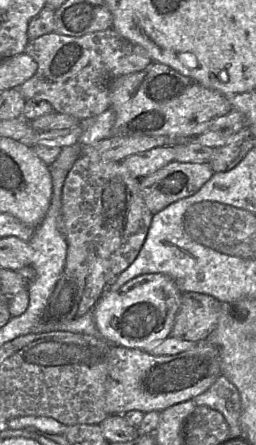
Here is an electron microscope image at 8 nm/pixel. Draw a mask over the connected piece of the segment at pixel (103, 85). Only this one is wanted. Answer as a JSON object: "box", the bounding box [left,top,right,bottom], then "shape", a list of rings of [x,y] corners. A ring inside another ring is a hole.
{"box":[18,27,153,121],"shape":[[[112,27],[79,37],[66,36],[53,31],[29,40],[24,53],[37,63],[36,73],[18,88],[24,99],[47,101],[54,111],[72,115],[80,121],[95,119],[110,107],[109,87],[115,78],[142,71],[153,62],[143,47],[125,39]]]}

